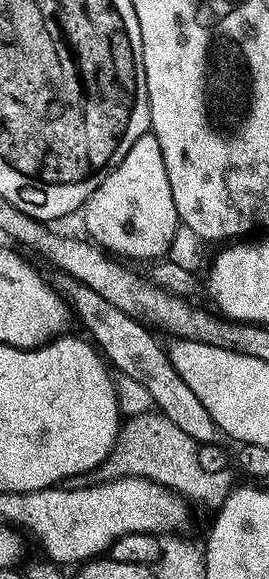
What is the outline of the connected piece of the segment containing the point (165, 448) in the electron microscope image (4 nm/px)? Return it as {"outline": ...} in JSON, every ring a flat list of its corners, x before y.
{"outline":[[149,412,133,414,121,425,120,436,116,446,108,458,100,465,99,477,104,480,114,478,148,478,160,486,167,486,185,499,201,498,209,502,212,508,218,508,224,503,224,497,234,489,231,473,206,472,198,460,200,446,174,420,164,413]]}

